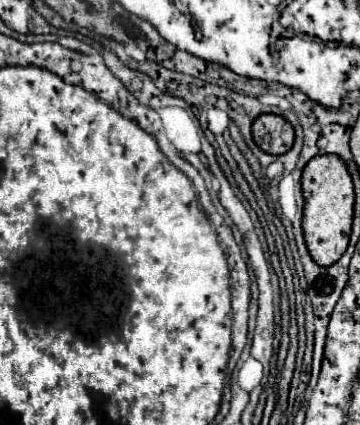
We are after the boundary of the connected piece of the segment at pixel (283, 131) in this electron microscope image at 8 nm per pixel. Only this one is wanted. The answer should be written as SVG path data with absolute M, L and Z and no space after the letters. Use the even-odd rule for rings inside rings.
M259 115L253 123L253 137L255 143L271 155L287 153L293 147L293 127L285 117L279 115ZM271 135L271 143L263 143L263 137Z

